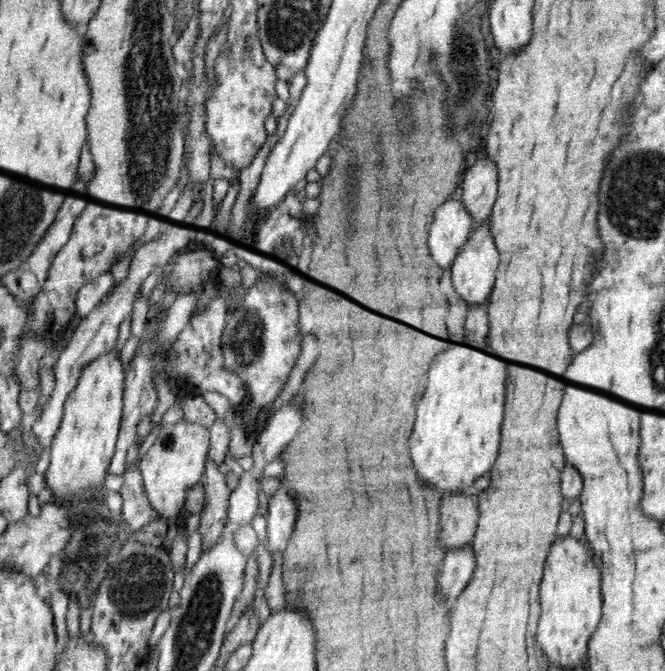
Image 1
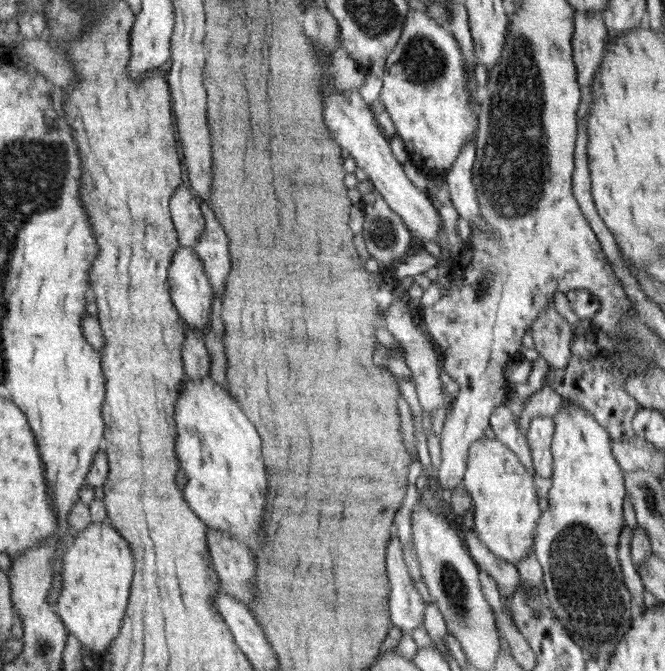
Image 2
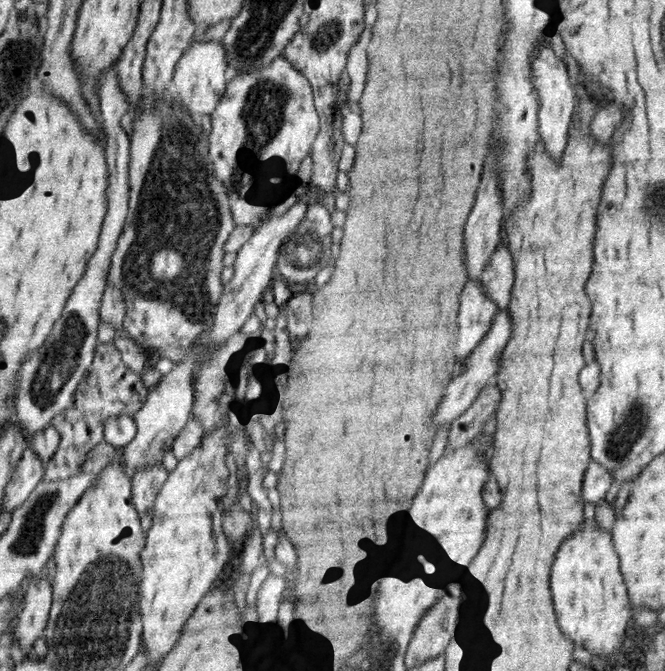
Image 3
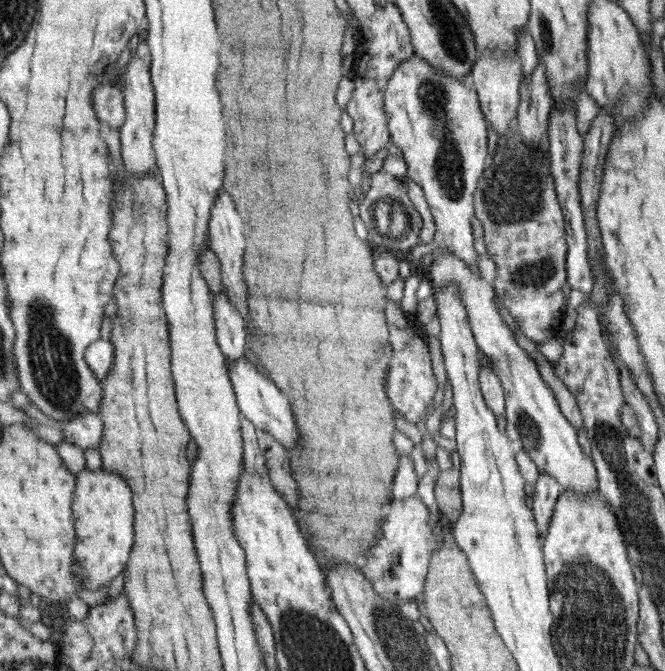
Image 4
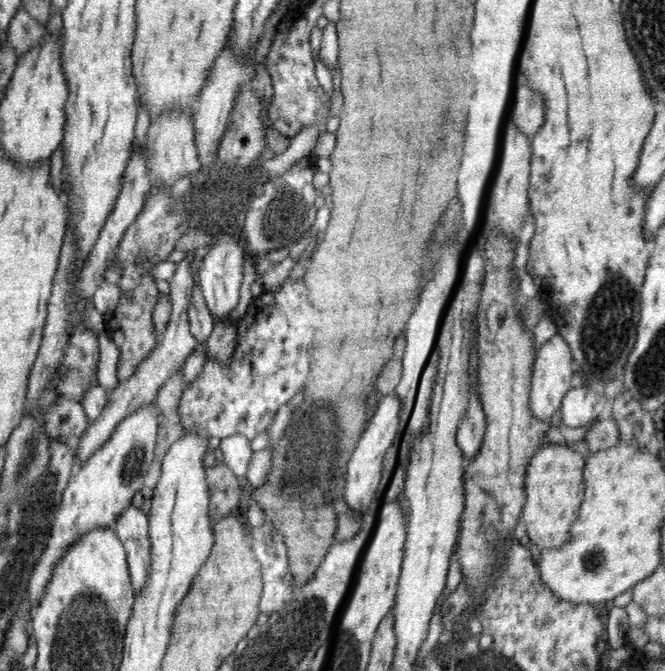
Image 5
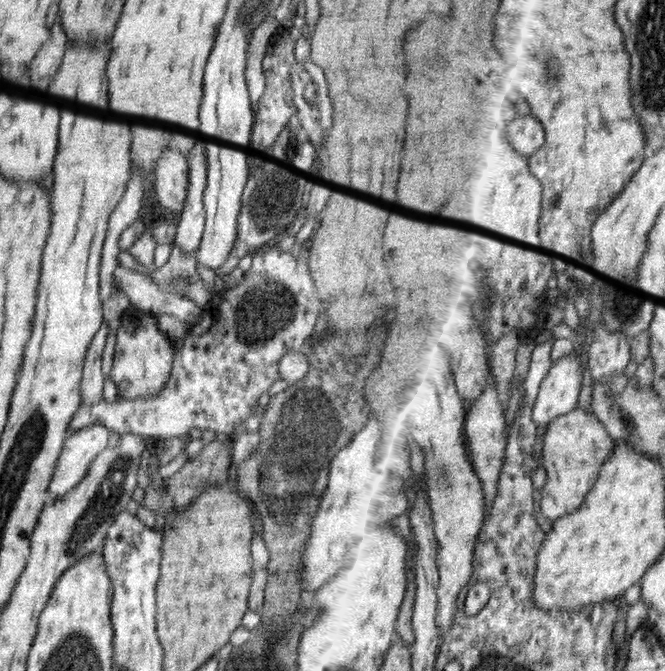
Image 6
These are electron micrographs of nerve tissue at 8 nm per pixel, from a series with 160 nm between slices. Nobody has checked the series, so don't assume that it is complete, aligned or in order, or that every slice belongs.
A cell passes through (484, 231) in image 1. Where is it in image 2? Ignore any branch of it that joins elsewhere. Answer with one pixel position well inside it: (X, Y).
(190, 292)

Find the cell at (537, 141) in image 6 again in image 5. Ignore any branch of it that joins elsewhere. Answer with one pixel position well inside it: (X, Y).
(530, 115)

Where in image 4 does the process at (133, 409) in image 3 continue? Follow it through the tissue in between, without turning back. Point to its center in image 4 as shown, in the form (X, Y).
(625, 471)

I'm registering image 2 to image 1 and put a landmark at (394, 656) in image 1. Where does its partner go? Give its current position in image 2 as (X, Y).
(272, 663)

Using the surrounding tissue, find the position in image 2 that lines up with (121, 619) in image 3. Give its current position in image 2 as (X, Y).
(563, 598)

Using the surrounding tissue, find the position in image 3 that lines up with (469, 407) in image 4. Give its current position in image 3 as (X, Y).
(220, 430)

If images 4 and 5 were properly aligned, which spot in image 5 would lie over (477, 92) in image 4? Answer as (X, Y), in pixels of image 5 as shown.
(194, 94)

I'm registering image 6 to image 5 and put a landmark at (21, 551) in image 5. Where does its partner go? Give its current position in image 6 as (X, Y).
(13, 550)

